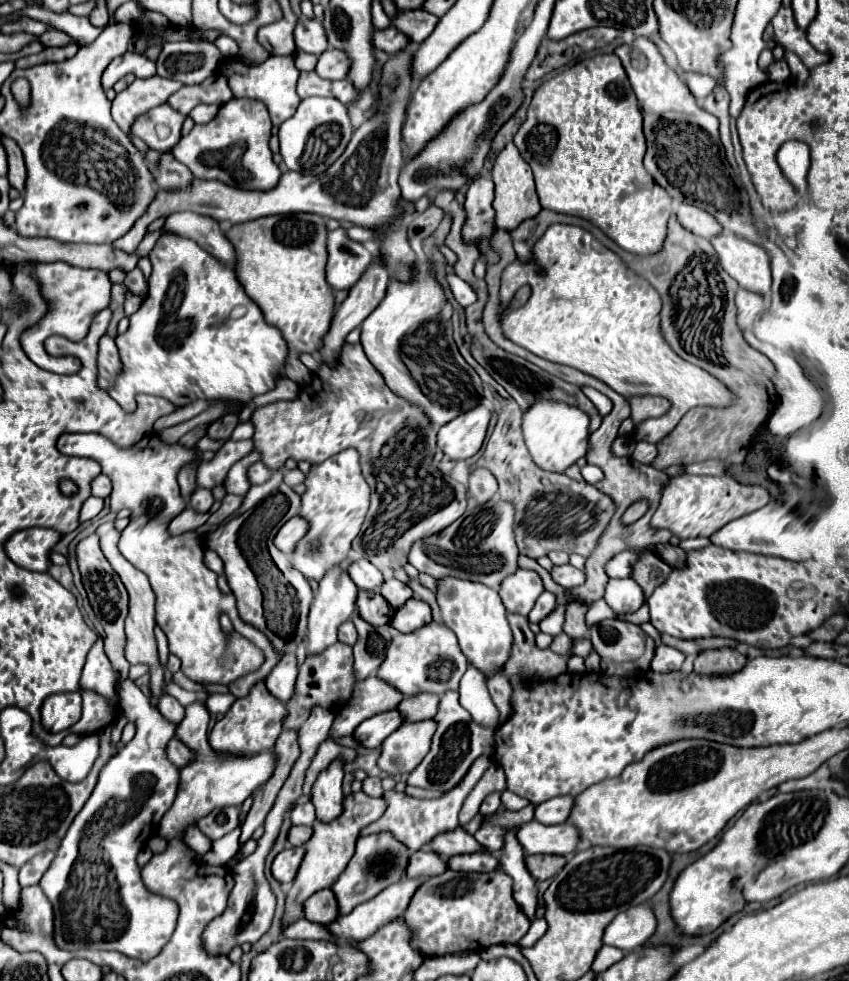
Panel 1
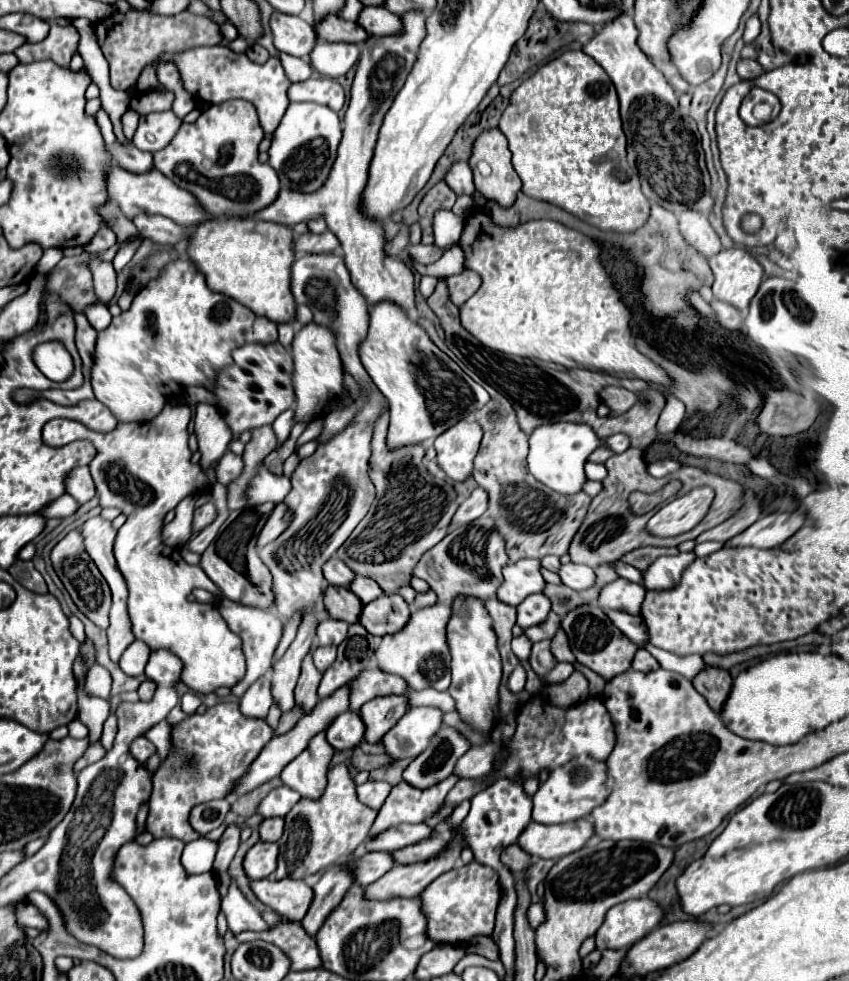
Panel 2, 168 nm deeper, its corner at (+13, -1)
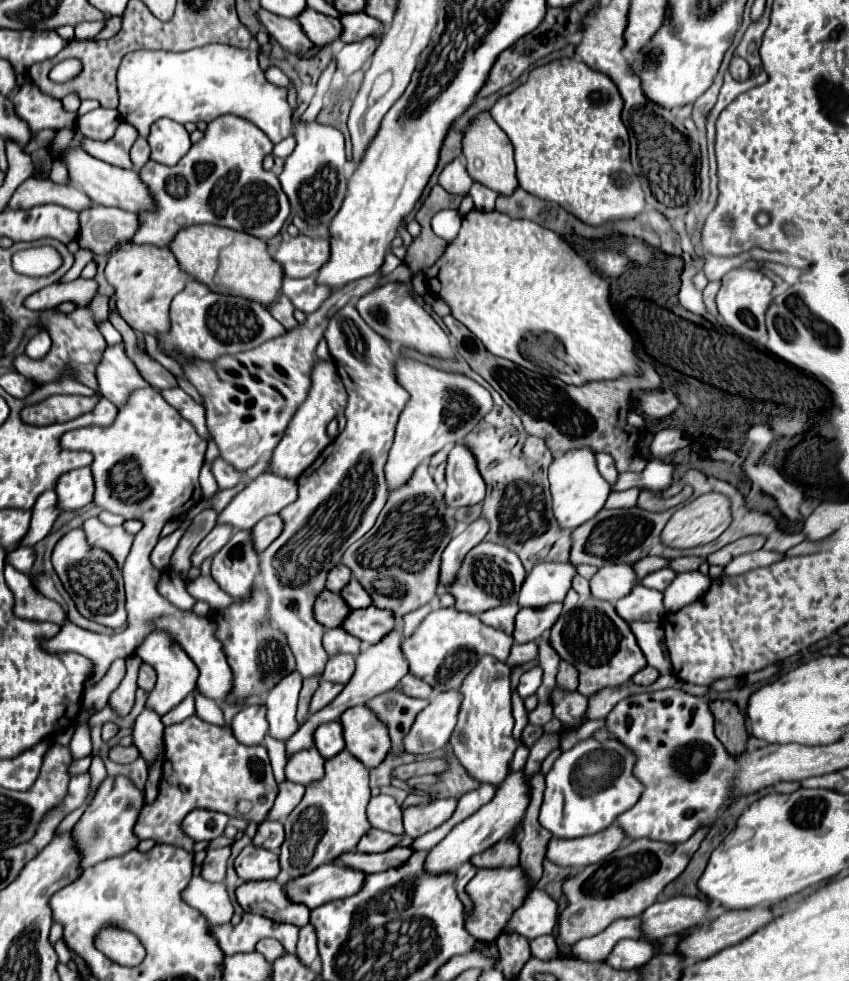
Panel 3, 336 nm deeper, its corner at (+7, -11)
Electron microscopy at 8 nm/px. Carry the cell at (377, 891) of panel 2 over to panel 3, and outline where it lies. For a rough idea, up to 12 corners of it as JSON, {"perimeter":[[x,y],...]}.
{"perimeter":[[522,771],[430,853],[430,873],[454,871],[510,835],[530,787]]}

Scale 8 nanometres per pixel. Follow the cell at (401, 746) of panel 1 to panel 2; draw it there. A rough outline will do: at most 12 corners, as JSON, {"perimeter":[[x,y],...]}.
{"perimeter":[[412,707],[384,737],[392,761],[418,757],[442,711]]}

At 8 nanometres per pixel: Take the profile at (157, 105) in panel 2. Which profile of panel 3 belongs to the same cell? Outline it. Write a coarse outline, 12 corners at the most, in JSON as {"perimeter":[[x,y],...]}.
{"perimeter":[[120,123],[108,141],[82,139],[82,149],[116,167],[130,169],[136,129]]}

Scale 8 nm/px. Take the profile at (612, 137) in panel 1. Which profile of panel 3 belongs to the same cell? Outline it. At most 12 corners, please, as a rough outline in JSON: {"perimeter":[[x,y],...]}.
{"perimeter":[[556,59],[490,115],[588,225],[644,211],[612,79]]}

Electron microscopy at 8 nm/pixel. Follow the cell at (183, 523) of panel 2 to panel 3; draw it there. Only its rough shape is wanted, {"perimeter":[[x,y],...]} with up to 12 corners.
{"perimeter":[[184,531],[172,535],[156,543],[150,559],[158,571],[170,563],[170,557]]}

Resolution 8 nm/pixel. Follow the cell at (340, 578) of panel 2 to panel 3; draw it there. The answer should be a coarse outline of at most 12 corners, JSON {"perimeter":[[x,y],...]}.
{"perimeter":[[342,563],[332,567],[326,589],[340,593],[350,581],[350,571]]}

